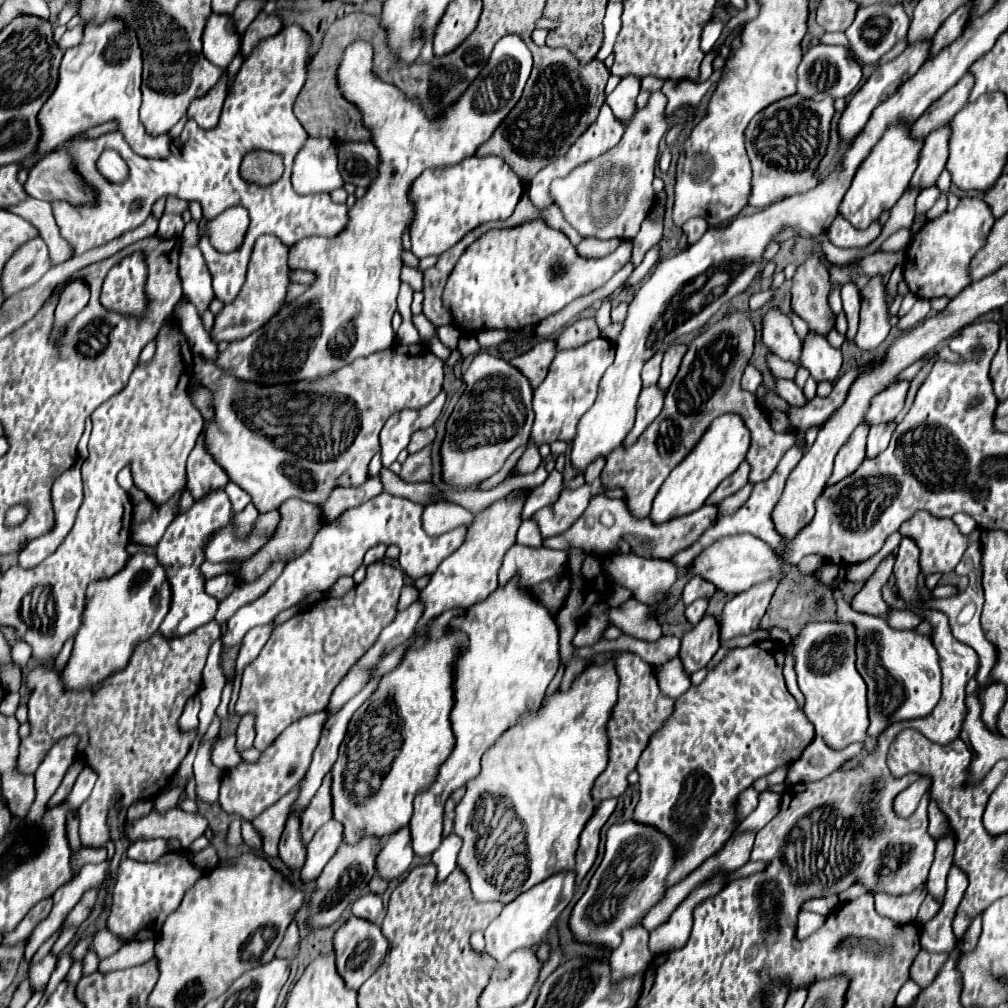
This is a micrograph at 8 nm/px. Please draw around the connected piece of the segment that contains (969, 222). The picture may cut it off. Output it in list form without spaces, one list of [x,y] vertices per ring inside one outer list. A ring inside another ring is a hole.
[[[961,197],[955,211],[945,211],[941,217],[929,219],[905,249],[903,279],[909,285],[909,291],[919,299],[959,295],[971,283],[967,265],[979,247],[983,247],[993,223],[995,217],[991,207],[981,197]]]

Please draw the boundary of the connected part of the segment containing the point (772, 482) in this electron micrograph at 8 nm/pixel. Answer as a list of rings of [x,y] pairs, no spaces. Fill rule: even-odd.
[[[794,445],[789,449],[777,465],[775,473],[773,473],[769,479],[765,479],[765,481],[761,481],[761,483],[755,483],[755,485],[753,485],[753,493],[751,493],[751,497],[747,499],[747,503],[745,503],[745,505],[743,505],[735,515],[717,519],[717,521],[715,521],[715,525],[711,525],[711,529],[709,529],[707,533],[703,533],[703,537],[699,537],[697,545],[691,545],[691,549],[685,549],[683,553],[677,553],[677,555],[675,555],[675,563],[677,563],[679,567],[683,567],[683,565],[691,563],[691,559],[695,559],[695,557],[705,549],[705,547],[713,545],[717,539],[721,539],[721,537],[731,537],[731,535],[739,535],[739,533],[751,533],[751,535],[755,535],[755,537],[759,537],[759,539],[767,541],[773,549],[775,549],[775,547],[779,547],[779,545],[783,543],[783,537],[777,533],[771,513],[773,513],[775,505],[779,503],[779,497],[783,495],[785,483],[790,472],[802,457],[803,452],[799,449],[799,445]]]

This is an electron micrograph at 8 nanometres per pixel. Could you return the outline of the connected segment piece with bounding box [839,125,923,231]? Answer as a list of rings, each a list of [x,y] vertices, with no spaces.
[[[893,125],[893,129],[887,131],[887,135],[881,137],[881,141],[871,149],[867,159],[857,169],[851,187],[847,189],[843,203],[841,203],[841,215],[859,231],[867,229],[873,221],[879,219],[883,211],[889,211],[899,197],[905,193],[911,173],[915,171],[919,151],[923,147],[923,141],[915,141],[909,135],[909,129],[901,125]]]

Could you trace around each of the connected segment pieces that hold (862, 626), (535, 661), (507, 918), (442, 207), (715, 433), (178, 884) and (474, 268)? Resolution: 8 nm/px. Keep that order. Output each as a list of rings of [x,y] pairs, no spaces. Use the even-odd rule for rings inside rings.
[[[833,585],[831,591],[837,601],[837,617],[841,621],[853,621],[857,617],[857,629],[859,629],[859,647],[857,647],[857,669],[867,681],[869,689],[869,729],[867,735],[877,739],[883,729],[887,729],[891,723],[905,721],[905,719],[919,719],[927,717],[935,703],[941,697],[941,665],[939,665],[939,653],[933,647],[929,637],[923,637],[915,631],[899,631],[889,627],[889,623],[883,617],[857,613],[843,598],[843,593]],[[869,645],[877,645],[879,651],[879,665],[885,667],[883,675],[873,675],[867,669],[867,657],[869,657]]]
[[[519,575],[511,577],[505,585],[499,585],[487,599],[471,605],[463,615],[453,617],[445,629],[447,631],[449,629],[459,629],[461,633],[465,633],[467,635],[467,645],[459,651],[457,661],[453,665],[453,701],[455,703],[453,703],[453,711],[451,711],[451,725],[453,725],[453,733],[455,733],[455,747],[453,747],[451,755],[447,757],[445,765],[441,765],[435,785],[431,785],[431,789],[427,789],[423,793],[417,793],[415,801],[413,801],[415,811],[413,811],[409,829],[411,829],[413,851],[419,857],[429,857],[441,843],[443,807],[445,807],[447,797],[479,773],[481,755],[491,745],[495,745],[499,741],[499,737],[509,727],[519,723],[525,713],[531,713],[533,709],[537,709],[541,705],[541,701],[545,697],[545,689],[551,683],[551,679],[555,677],[555,673],[559,669],[559,663],[561,663],[559,661],[559,631],[557,631],[557,625],[555,625],[549,609],[539,603],[539,599],[531,593],[531,589],[519,585]],[[497,631],[507,631],[507,634],[503,632],[498,635],[501,644],[507,643],[507,635],[509,635],[507,647],[497,645],[497,639],[495,639]]]
[[[559,871],[547,877],[543,883],[535,885],[533,889],[521,893],[517,899],[507,903],[501,915],[487,927],[485,931],[487,951],[501,963],[509,953],[517,949],[539,945],[545,939],[549,927],[555,923],[555,919],[573,899],[573,893],[575,893],[575,873],[573,871]]]
[[[497,155],[467,157],[457,165],[425,169],[411,185],[409,201],[415,217],[411,223],[411,253],[427,257],[443,253],[459,241],[467,231],[481,223],[507,219],[523,193],[521,179]]]
[[[721,415],[717,417],[711,427],[707,429],[705,437],[697,443],[697,447],[669,473],[665,483],[661,485],[649,519],[655,525],[661,525],[665,521],[671,521],[675,517],[683,517],[687,513],[693,513],[695,509],[703,507],[707,497],[715,491],[715,487],[729,477],[739,463],[745,459],[745,453],[749,449],[749,431],[743,425],[741,417],[737,415]]]
[[[187,851],[167,853],[153,863],[123,859],[117,873],[113,907],[107,919],[107,929],[125,943],[157,939],[167,915],[179,907],[185,891],[191,889],[203,875],[205,871],[201,871],[195,863],[189,861]]]
[[[529,219],[509,229],[491,229],[473,241],[459,257],[453,273],[449,275],[443,291],[443,305],[453,317],[453,325],[459,333],[477,335],[483,329],[521,329],[525,325],[537,325],[547,315],[559,311],[575,297],[601,287],[631,259],[631,245],[623,241],[617,251],[605,257],[583,257],[575,245],[557,229],[549,227],[543,219]]]

